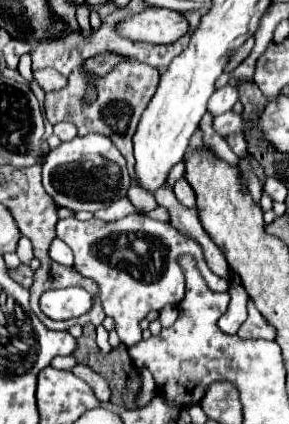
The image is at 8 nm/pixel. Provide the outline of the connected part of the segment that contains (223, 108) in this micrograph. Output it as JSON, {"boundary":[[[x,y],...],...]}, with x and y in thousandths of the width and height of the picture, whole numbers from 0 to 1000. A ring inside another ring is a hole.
{"boundary":[[[775,200],[768,210],[740,215],[740,224],[727,229],[727,238],[720,238],[720,262],[727,262],[734,271],[782,267],[782,262],[796,262],[796,257],[810,252],[817,238],[824,238],[824,215],[817,215],[817,205]]]}

